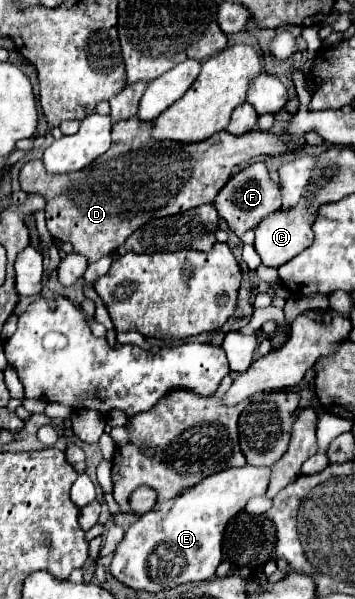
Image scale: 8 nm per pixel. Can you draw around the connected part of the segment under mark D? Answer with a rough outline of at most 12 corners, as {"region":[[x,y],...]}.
{"region":[[137,118],[79,172],[21,168],[47,230],[95,262],[145,222],[213,202],[283,136],[153,140]]}

